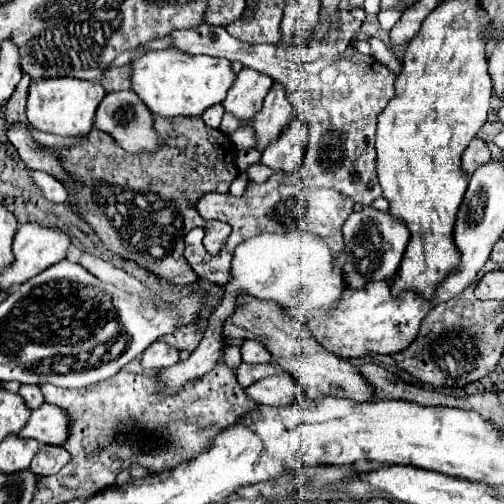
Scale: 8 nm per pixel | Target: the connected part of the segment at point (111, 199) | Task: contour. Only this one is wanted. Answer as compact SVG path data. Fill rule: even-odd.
M202 117L158 119L154 121L154 131L164 141L164 145L154 153L128 153L110 137L110 133L98 129L92 129L74 147L54 147L50 151L56 153L62 159L64 169L84 185L84 189L74 197L76 211L86 223L94 227L104 247L126 261L138 263L142 269L170 285L184 285L198 279L198 275L184 259L186 233L198 225L204 225L204 219L194 209L196 201L208 191L228 191L230 183L240 173L236 167L236 147L226 133L208 127Z

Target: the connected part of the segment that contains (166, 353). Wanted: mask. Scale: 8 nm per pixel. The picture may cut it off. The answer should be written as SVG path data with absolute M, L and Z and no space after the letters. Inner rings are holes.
M156 341L152 343L144 353L142 353L142 367L146 371L154 371L158 367L170 367L178 363L178 349L162 343L162 341Z

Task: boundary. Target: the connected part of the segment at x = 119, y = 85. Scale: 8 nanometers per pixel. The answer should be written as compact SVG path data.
M126 64L120 68L110 69L104 72L101 85L106 93L118 92L131 89L130 75L132 68Z

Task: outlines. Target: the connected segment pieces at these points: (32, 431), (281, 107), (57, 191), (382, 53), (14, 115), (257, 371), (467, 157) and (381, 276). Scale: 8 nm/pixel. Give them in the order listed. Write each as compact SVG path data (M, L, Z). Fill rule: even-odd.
M42 403L32 411L28 423L20 429L20 437L30 437L50 445L64 445L70 437L72 423L74 419L70 411L52 403Z
M274 81L266 99L262 113L256 115L256 147L266 149L266 145L280 135L280 131L286 127L286 123L292 119L292 103L288 101L286 89L280 81Z
M30 169L30 171L28 171L28 177L30 177L30 181L44 193L44 197L46 197L48 201L64 203L64 201L68 199L66 187L64 187L58 179L54 179L52 175L48 175L48 173L44 173L44 171L34 171L34 169Z
M370 37L370 39L368 39L368 43L370 43L370 47L372 47L372 55L374 55L378 61L386 63L386 65L390 67L390 71L398 77L398 75L400 75L402 65L400 65L400 61L396 59L396 55L390 51L390 47L388 47L388 45L384 45L384 43L382 43L380 39L376 39L376 37Z
M24 75L24 77L20 79L20 83L18 83L18 87L16 87L16 91L14 91L12 99L10 99L10 103L8 103L8 113L6 113L6 117L8 117L10 123L28 121L26 115L24 115L24 101L26 101L26 87L28 87L28 85L30 85L30 75Z
M274 361L272 363L260 363L260 365L242 363L236 371L236 377L238 377L238 383L242 387L248 387L250 383L256 383L262 377L270 377L270 375L278 375L278 373L280 373L280 367Z
M474 137L462 155L462 167L466 167L466 171L472 173L474 167L488 163L488 159L490 159L490 149L486 141L480 137Z
M364 207L360 213L352 213L344 221L342 233L344 233L344 243L346 243L342 275L344 275L348 291L358 291L358 289L364 289L372 281L386 281L396 275L406 243L410 239L410 231L404 223L398 223L390 213Z

